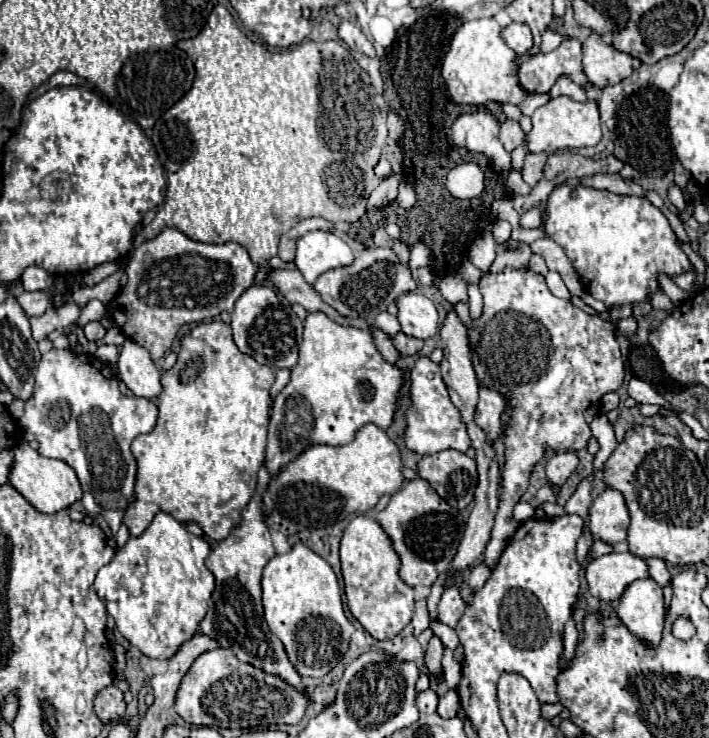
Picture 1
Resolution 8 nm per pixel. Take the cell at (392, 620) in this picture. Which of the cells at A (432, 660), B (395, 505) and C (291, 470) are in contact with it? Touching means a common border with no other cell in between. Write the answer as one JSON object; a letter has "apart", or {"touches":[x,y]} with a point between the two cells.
{"A":"apart","B":{"touches":[393,549]},"C":{"touches":[358,513]}}

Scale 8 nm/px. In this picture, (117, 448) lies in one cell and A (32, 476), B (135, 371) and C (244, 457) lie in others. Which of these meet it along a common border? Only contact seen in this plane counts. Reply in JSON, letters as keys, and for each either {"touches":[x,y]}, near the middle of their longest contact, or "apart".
{"A":{"touches":[66,464]},"B":{"touches":[143,397]},"C":{"touches":[134,456]}}

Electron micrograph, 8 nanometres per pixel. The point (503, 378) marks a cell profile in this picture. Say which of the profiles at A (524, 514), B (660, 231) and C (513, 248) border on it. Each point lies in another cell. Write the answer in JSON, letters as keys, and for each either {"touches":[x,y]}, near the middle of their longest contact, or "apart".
{"A":{"touches":[512,514]},"B":{"touches":[620,305]},"C":{"touches":[505,268]}}

